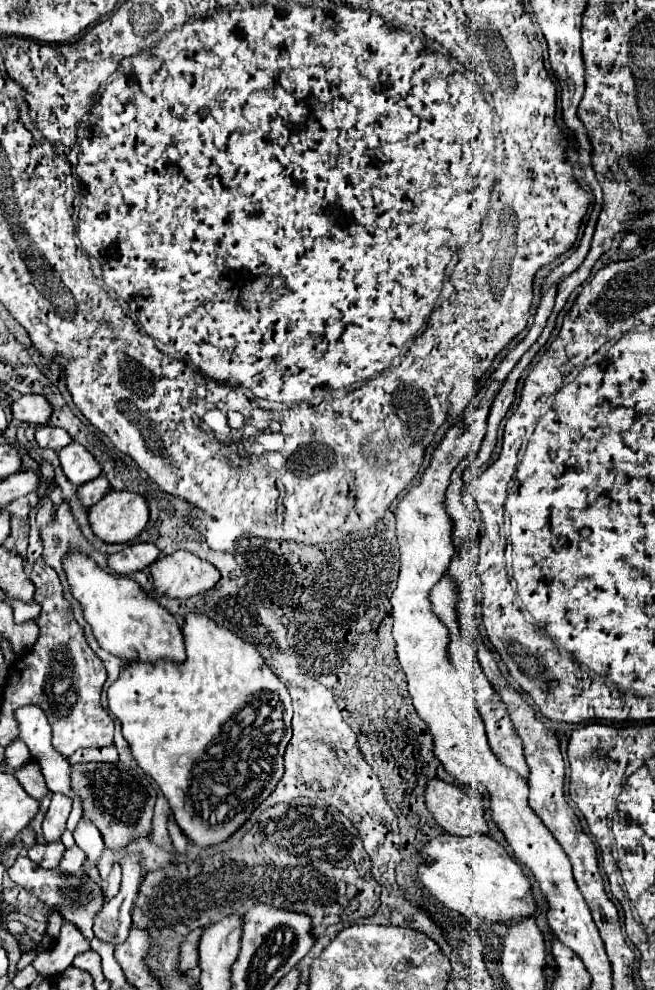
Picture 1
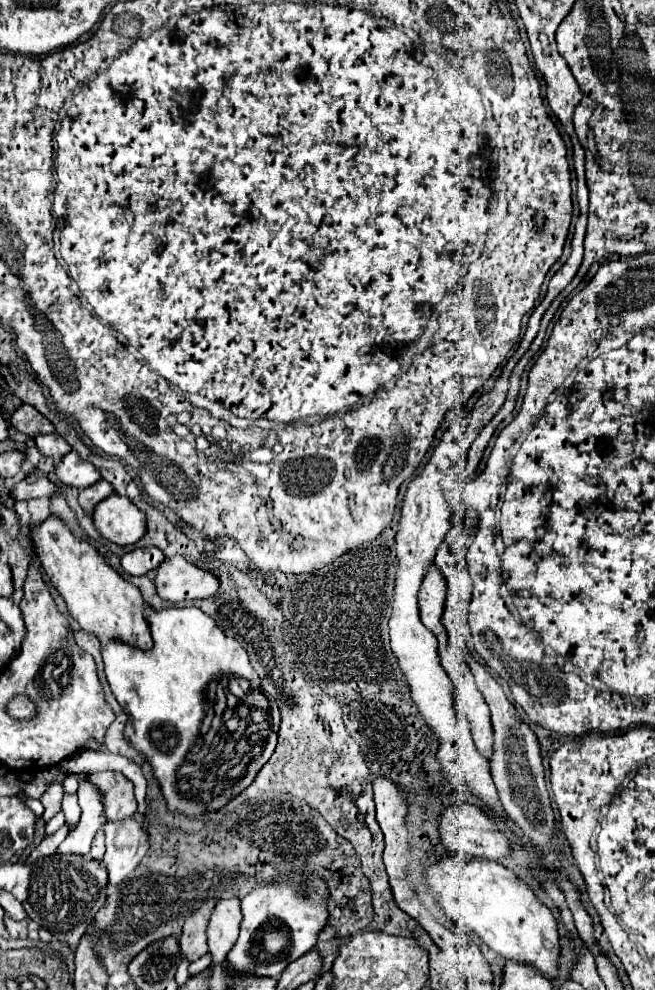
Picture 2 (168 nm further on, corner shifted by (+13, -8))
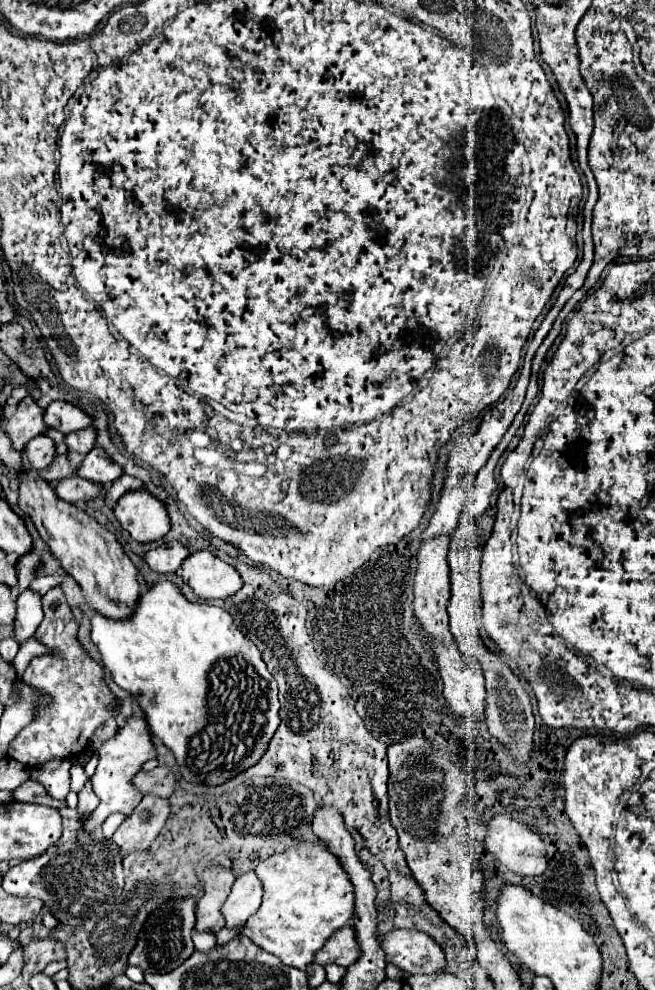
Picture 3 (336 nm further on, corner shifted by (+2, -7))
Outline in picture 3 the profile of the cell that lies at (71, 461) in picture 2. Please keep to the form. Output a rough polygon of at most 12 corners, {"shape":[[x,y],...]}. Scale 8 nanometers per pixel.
{"shape":[[94,447],[82,461],[82,479],[114,483],[122,467],[102,447]]}

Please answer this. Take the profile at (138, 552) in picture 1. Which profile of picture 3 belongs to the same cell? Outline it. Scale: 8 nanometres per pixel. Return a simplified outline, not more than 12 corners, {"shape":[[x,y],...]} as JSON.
{"shape":[[168,541],[144,555],[158,573],[174,573],[190,551]]}

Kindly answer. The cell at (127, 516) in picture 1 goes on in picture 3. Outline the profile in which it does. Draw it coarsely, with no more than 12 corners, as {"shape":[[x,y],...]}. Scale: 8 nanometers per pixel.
{"shape":[[146,489],[116,503],[116,519],[140,543],[162,539],[166,505]]}

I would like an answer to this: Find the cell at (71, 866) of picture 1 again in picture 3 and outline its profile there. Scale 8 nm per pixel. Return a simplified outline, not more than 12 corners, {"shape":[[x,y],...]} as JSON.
{"shape":[[144,715],[128,717],[98,749],[92,789],[94,833],[114,811],[142,799],[132,779],[156,759]]}

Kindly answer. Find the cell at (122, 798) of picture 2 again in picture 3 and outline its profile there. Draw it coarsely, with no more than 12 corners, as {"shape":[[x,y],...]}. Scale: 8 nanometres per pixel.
{"shape":[[170,767],[140,771],[134,783],[142,795],[170,797],[176,777]]}

